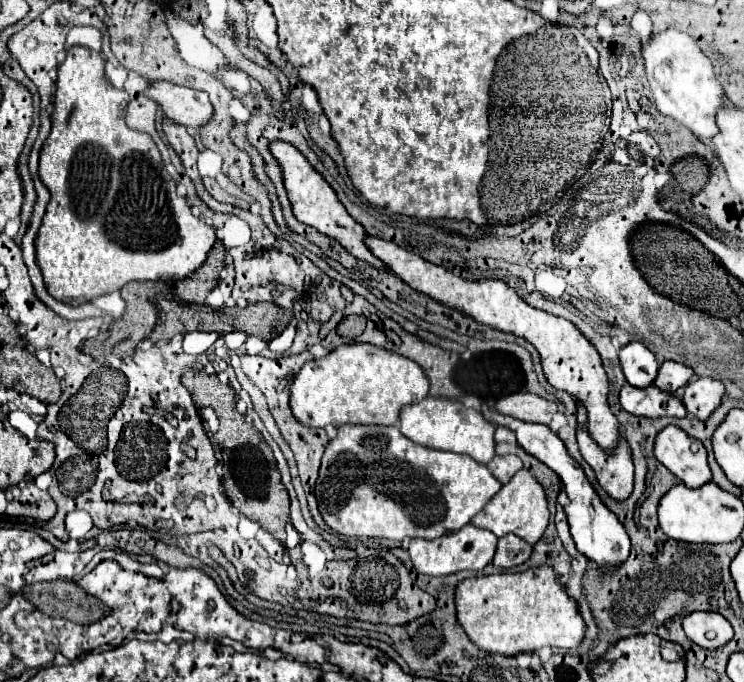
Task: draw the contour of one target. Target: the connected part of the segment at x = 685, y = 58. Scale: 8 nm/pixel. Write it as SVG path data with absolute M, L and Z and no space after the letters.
M666 30L652 34L648 46L642 48L642 56L658 112L678 120L684 126L694 126L694 134L698 138L714 138L714 134L718 134L716 114L722 106L728 104L728 100L714 76L714 68L708 56L700 50L700 46L684 32Z

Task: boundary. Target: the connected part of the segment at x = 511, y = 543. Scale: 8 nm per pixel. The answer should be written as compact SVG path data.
M516 534L502 536L498 540L498 550L494 554L494 566L496 568L514 568L514 566L520 566L520 564L524 564L528 560L530 552L532 552L532 546L526 544Z

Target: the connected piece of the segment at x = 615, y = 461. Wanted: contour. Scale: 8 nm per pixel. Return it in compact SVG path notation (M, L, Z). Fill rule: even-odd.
M576 404L578 408L578 446L582 458L592 466L598 484L612 496L614 500L624 500L630 496L634 486L634 462L630 454L630 444L626 438L618 440L618 446L614 446L614 454L606 454L598 442L586 434L584 416L586 410L582 410L582 404Z

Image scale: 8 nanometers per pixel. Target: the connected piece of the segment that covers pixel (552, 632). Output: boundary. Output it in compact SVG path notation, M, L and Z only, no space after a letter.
M550 566L520 574L492 574L466 578L456 588L458 622L470 642L488 654L516 656L540 648L578 648L588 630L578 602L558 582Z

